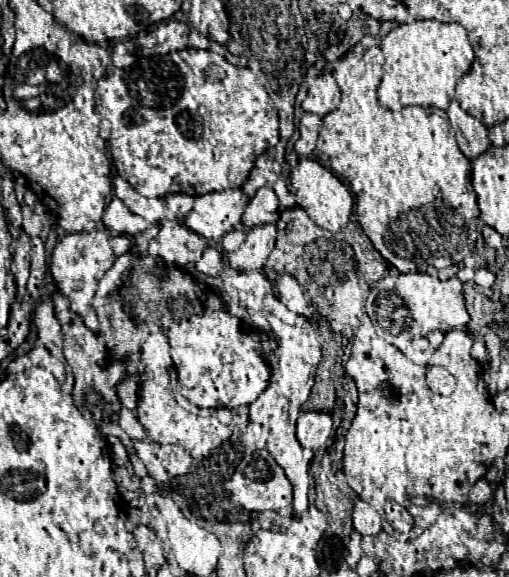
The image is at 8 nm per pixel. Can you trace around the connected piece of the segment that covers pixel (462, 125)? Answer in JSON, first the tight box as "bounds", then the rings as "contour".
{"bounds":[448,101,490,157],"contour":[[[458,101],[450,103],[448,119],[450,119],[452,131],[456,135],[456,145],[466,157],[476,157],[490,147],[488,127],[482,125],[482,121],[468,115],[466,111],[462,111]]]}

